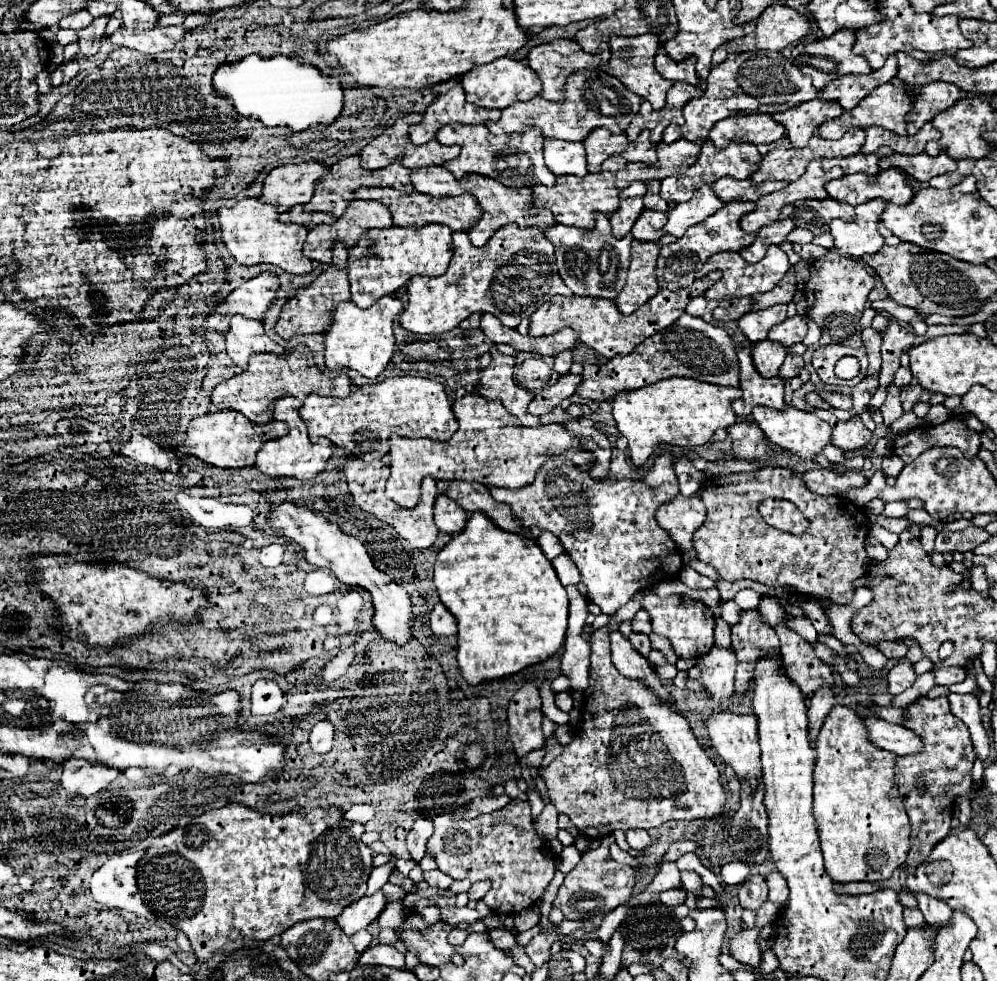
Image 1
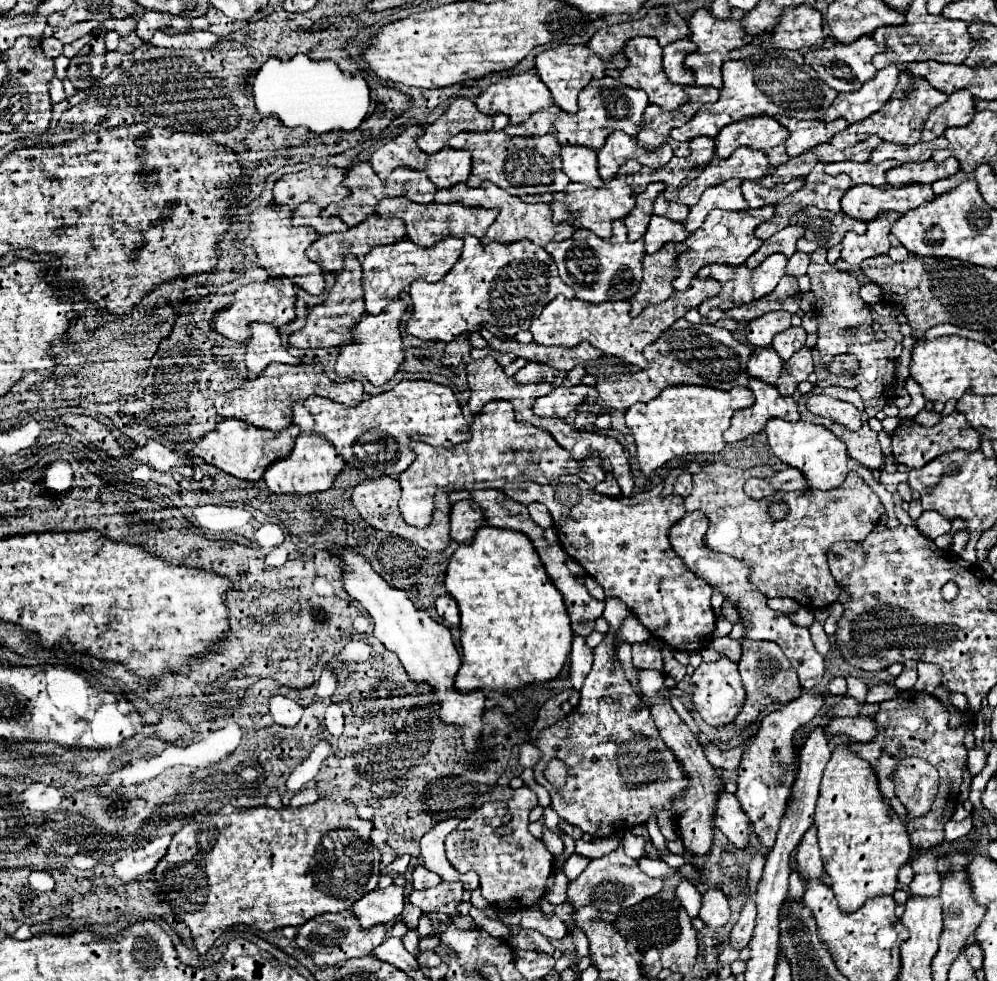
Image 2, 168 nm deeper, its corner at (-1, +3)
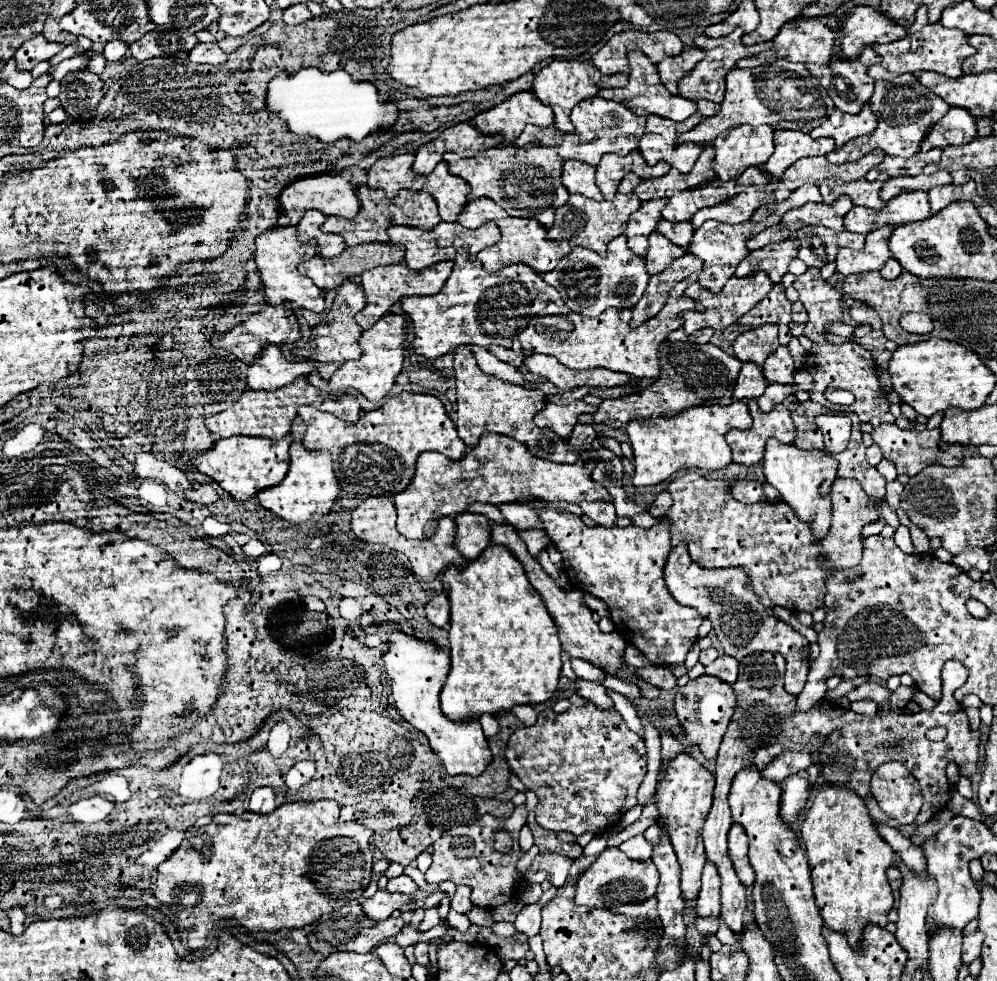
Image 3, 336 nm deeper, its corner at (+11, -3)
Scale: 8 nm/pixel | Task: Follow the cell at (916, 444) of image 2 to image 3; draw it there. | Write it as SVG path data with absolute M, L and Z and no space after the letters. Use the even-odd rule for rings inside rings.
M878 425L874 431L872 431L872 437L874 437L874 443L882 449L884 457L888 461L892 461L896 465L896 471L902 475L916 475L920 473L924 467L932 465L932 463L940 463L940 465L946 465L946 467L956 467L960 465L962 461L962 447L956 445L956 443L946 443L942 441L940 437L940 429L924 429L924 431L914 431L914 429L900 429L896 425Z

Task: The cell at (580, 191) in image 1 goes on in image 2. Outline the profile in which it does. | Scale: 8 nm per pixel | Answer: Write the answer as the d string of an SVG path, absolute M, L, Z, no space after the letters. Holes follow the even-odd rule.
M616 175L612 179L612 187L600 187L600 189L586 189L588 186L581 183L570 182L562 192L566 193L566 199L554 201L550 207L554 211L554 223L568 223L576 229L588 229L594 235L602 239L610 239L612 235L612 221L624 219L632 207L636 205L636 193L632 191L632 179Z

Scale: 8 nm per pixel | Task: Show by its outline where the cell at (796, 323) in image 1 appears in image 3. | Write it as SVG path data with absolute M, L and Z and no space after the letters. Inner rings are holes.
M780 345L772 357L768 357L762 365L764 377L770 383L794 383L794 359L786 345Z

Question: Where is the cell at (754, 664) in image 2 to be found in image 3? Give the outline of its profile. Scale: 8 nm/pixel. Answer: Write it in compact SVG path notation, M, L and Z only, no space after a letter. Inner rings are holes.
M752 653L740 661L738 679L732 685L734 693L738 695L736 697L738 705L736 705L730 727L722 739L722 745L720 745L720 751L716 757L714 803L712 803L710 815L706 817L706 823L702 829L706 857L708 857L708 861L712 861L716 865L720 881L722 881L722 887L720 887L722 915L734 933L742 931L748 903L746 903L744 885L740 883L738 875L732 869L732 861L728 857L728 847L726 847L726 835L732 825L730 807L726 801L728 793L730 793L732 777L744 765L760 765L760 769L764 769L768 765L768 761L772 761L772 757L776 757L776 753L782 753L784 749L800 749L800 745L806 745L810 735L814 735L814 733L828 735L834 729L840 729L840 739L836 741L836 745L822 745L820 749L812 749L814 761L818 761L822 765L822 773L826 777L826 781L852 787L868 805L870 817L874 819L876 825L896 827L906 837L910 837L918 825L914 823L914 825L904 827L904 825L892 821L888 815L884 815L880 811L876 799L870 793L870 777L876 771L876 767L886 761L906 763L906 767L912 771L912 775L922 785L922 795L924 795L922 819L926 819L930 813L934 815L946 807L946 799L948 799L946 765L950 761L956 761L960 767L960 773L970 777L976 771L976 761L978 761L980 731L970 731L964 707L960 703L956 703L956 699L952 697L954 689L960 687L964 683L964 679L968 677L968 671L960 663L948 661L942 669L942 675L948 675L948 677L944 677L944 695L932 711L918 711L912 715L912 713L894 709L886 715L876 713L874 717L864 717L850 709L838 707L838 703L820 701L808 713L792 713L792 705L796 705L796 697L784 691L784 659L778 653ZM936 725L942 725L948 729L946 739L940 743L926 739L926 731Z

